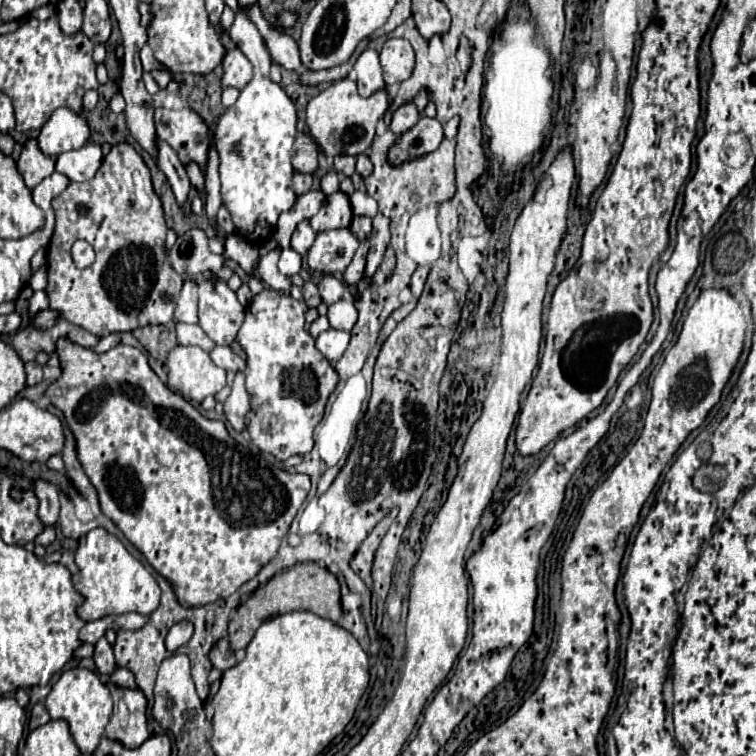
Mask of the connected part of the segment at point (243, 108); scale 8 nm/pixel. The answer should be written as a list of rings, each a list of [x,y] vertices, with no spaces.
[[[236,13],[236,21],[228,33],[252,63],[254,77],[240,91],[238,101],[224,111],[214,131],[220,155],[222,203],[230,211],[238,233],[262,245],[274,233],[278,215],[288,211],[296,201],[296,193],[292,191],[294,167],[290,163],[296,137],[296,109],[284,89],[270,79],[272,61],[256,25],[244,13]]]

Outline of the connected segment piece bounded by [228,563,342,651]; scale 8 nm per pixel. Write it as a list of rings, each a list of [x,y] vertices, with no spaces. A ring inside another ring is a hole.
[[[298,563],[298,565],[290,567],[288,571],[274,575],[264,587],[256,589],[248,597],[248,601],[244,601],[238,607],[236,617],[230,621],[230,627],[228,627],[230,647],[234,651],[244,649],[252,641],[252,637],[262,621],[282,615],[282,613],[290,613],[290,611],[312,611],[324,619],[338,621],[342,617],[342,601],[340,601],[340,583],[338,583],[336,575],[330,573],[328,569],[320,567],[318,563]]]

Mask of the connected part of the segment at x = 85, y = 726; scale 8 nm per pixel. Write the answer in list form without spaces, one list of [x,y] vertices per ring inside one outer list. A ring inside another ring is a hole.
[[[74,667],[62,673],[58,683],[52,687],[52,691],[46,697],[46,709],[52,719],[64,719],[70,727],[72,739],[76,741],[78,749],[84,755],[90,755],[96,751],[100,737],[110,721],[112,713],[112,697],[108,687],[100,681],[100,677],[88,669]]]

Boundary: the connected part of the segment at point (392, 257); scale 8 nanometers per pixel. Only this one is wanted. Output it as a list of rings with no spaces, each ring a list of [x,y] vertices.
[[[388,247],[388,249],[386,249],[386,255],[384,255],[384,261],[382,261],[382,265],[380,265],[380,271],[382,271],[386,277],[390,277],[390,275],[394,273],[394,269],[396,269],[396,253],[394,253],[392,247]]]

